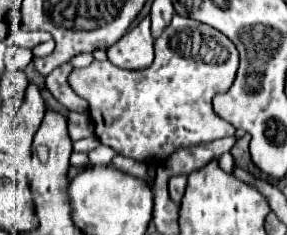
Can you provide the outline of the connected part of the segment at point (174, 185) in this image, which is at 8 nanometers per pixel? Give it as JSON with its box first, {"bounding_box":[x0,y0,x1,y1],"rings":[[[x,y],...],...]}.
{"bounding_box":[168,175,187,204],"rings":[[[177,175],[171,177],[168,181],[169,196],[175,203],[180,204],[187,185],[187,177],[185,175]]]}

